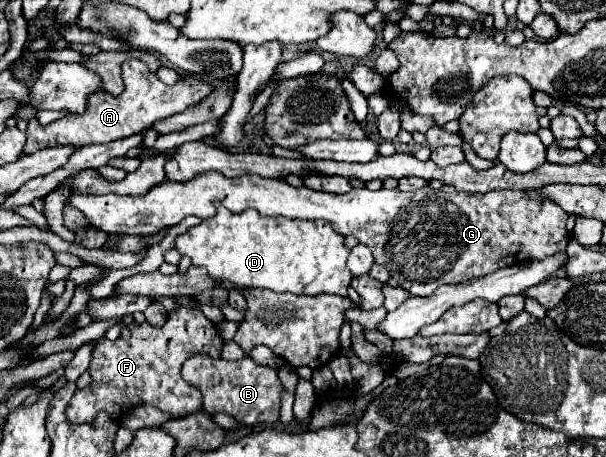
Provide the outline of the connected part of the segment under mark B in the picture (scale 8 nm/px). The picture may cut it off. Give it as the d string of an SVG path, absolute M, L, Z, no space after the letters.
M196 354L184 362L182 378L188 384L200 388L204 396L204 410L210 414L226 412L234 416L238 422L244 422L248 426L262 424L262 422L272 424L280 418L282 384L278 380L278 372L270 366L256 364L250 356L230 362L224 358L212 358L208 354Z

